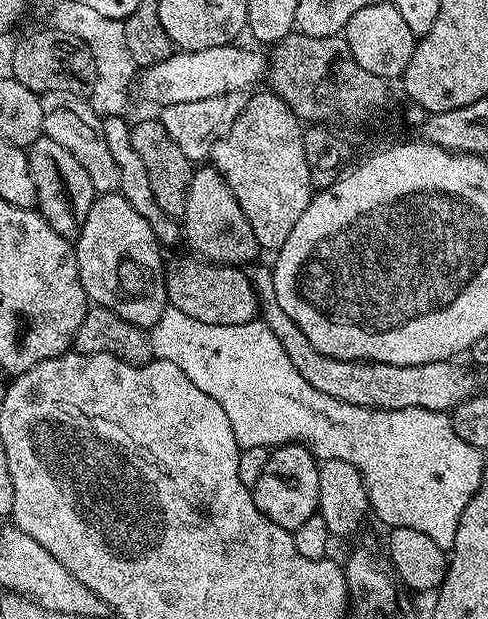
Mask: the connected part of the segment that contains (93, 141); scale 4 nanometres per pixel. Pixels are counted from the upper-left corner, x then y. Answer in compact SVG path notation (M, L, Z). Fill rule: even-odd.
M47 92L41 95L43 104L44 137L55 140L55 144L63 144L79 164L83 164L87 176L91 176L91 184L98 195L120 191L119 164L115 164L115 156L111 156L111 147L107 145L107 136L103 136L102 115L93 111L93 106L80 94L71 92Z

